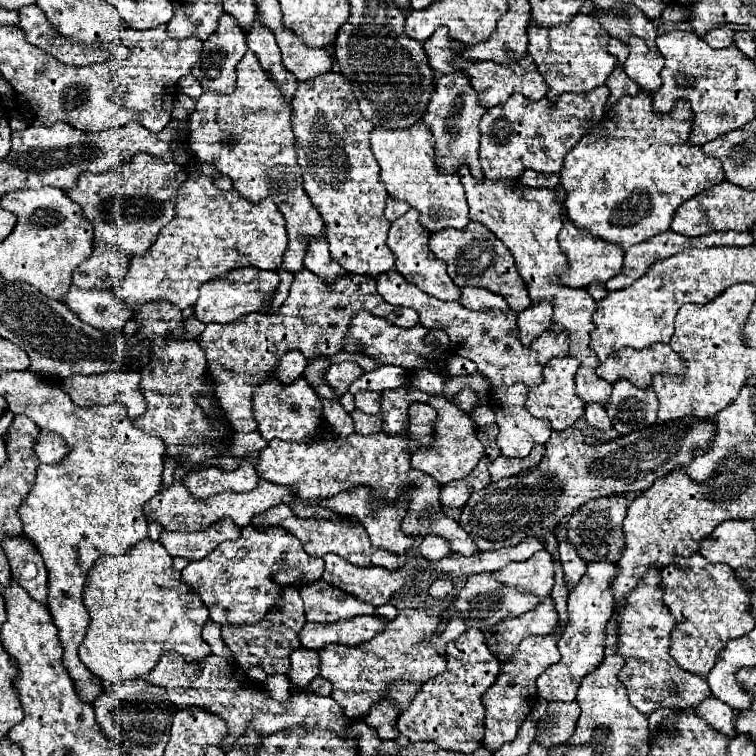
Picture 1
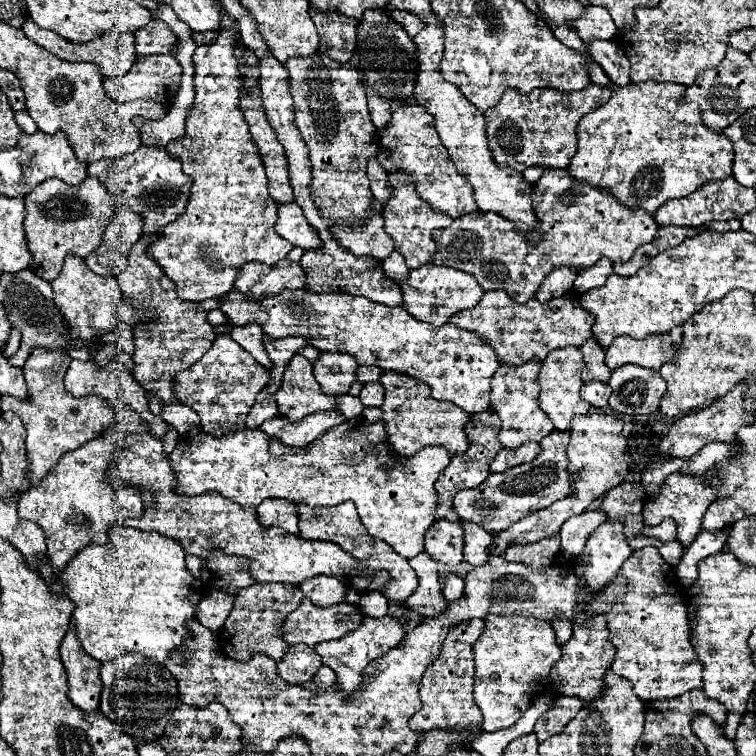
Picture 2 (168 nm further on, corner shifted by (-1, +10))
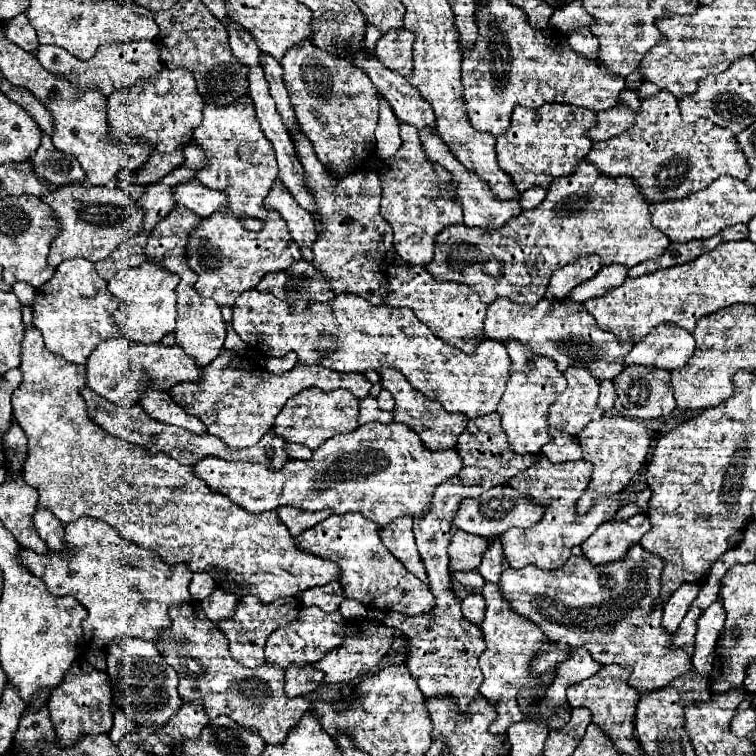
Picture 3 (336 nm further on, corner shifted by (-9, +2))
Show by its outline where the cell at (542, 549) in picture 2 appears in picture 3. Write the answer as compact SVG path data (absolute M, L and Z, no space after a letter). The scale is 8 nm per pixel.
M541 456L539 464L523 470L521 474L513 476L507 482L511 488L519 490L523 496L529 496L529 500L533 504L545 508L543 518L537 524L533 524L531 528L507 530L503 536L499 536L499 542L503 546L503 552L505 552L511 568L525 568L529 564L543 568L543 570L561 568L569 560L573 546L579 546L583 540L587 540L597 530L599 524L603 524L615 516L615 512L623 506L621 494L599 496L597 502L589 508L589 512L585 516L575 514L577 500L587 490L589 480L591 480L591 464L587 464L587 460L553 464L545 456Z

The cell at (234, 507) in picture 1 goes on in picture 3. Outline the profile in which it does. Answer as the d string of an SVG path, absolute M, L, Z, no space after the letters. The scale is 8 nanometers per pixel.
M369 422L349 434L337 434L335 438L327 440L321 448L313 452L311 460L291 460L277 472L269 470L265 464L227 462L227 460L209 456L201 460L199 464L195 464L195 474L203 478L211 490L225 494L227 498L231 498L235 504L239 504L251 514L261 514L267 510L275 510L279 506L297 506L309 512L333 508L335 514L361 512L365 518L377 522L379 526L385 526L403 514L415 516L415 514L427 512L427 508L431 506L431 492L443 480L457 476L459 466L461 466L461 458L453 448L429 450L427 446L423 446L419 436L411 432L405 424Z

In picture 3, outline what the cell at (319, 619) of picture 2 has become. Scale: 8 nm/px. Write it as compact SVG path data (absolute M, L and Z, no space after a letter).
M315 606L303 608L291 624L287 624L283 628L277 628L267 638L267 642L265 642L265 662L275 664L283 670L287 670L291 664L305 666L309 662L317 662L331 648L337 648L343 642L347 624L350 623L341 616L339 611L327 613L323 612L321 608L315 608Z

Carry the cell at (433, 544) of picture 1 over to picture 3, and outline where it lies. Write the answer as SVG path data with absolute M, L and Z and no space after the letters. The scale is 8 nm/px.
M453 532L449 546L449 568L451 570L475 570L481 564L483 552L487 550L487 540L467 532Z

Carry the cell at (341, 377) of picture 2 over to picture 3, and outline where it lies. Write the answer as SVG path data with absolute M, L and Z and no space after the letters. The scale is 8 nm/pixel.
M223 350L223 354L219 354L209 366L203 368L203 382L183 382L177 384L175 388L171 388L169 396L183 406L183 410L195 418L199 418L205 426L207 432L213 436L219 436L229 448L247 448L247 446L255 446L263 434L267 434L273 428L273 420L275 416L281 412L281 408L285 406L285 402L289 398L293 398L295 394L299 394L305 388L321 388L323 392L329 390L337 390L337 388L345 388L349 390L355 398L365 398L369 394L371 382L367 382L367 378L363 374L349 374L349 372L335 372L335 370L327 370L323 366L303 366L297 364L293 370L275 376L263 368L259 368L257 364L251 364L247 358L239 356L233 350Z

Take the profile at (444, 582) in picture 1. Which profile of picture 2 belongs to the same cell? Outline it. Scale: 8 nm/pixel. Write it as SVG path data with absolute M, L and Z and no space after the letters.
M447 574L445 584L443 584L443 596L447 602L457 600L463 594L463 578L459 578L457 574Z

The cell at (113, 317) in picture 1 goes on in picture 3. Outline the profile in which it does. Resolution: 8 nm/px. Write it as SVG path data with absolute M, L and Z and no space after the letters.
M73 258L59 264L53 278L35 292L35 304L31 304L31 310L33 324L41 330L49 352L65 358L67 362L85 364L87 356L99 342L123 336L121 328L113 320L117 306L117 296L107 290L107 282L99 278L93 262Z

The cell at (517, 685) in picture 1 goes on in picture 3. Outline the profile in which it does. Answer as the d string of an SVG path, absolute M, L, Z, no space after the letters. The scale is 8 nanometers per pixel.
M487 582L481 594L487 600L487 614L481 624L481 632L483 632L487 648L479 658L479 666L483 670L483 684L479 690L497 710L497 720L491 724L491 734L505 734L511 724L525 720L525 716L521 714L519 704L517 704L517 692L533 690L537 686L543 692L553 682L555 676L543 674L541 678L535 678L529 670L529 664L535 658L535 654L539 652L543 638L545 638L543 632L537 628L537 624L533 624L531 620L513 612L511 606L507 604L505 596L499 592L497 584Z

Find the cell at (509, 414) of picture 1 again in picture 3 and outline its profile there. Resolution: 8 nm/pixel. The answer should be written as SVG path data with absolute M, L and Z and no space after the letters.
M507 340L505 346L511 358L511 378L497 406L501 428L517 454L539 454L541 448L551 440L551 436L547 434L547 412L553 400L557 400L557 396L563 392L565 378L551 358L527 352L527 348L523 348L523 344L517 344L515 340Z

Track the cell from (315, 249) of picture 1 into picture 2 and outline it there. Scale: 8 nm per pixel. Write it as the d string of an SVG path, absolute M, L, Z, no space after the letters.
M297 204L279 206L279 218L275 230L293 246L299 246L303 250L315 250L319 248L319 244L323 244L319 240L319 232L315 232L315 228L307 224L307 218L303 216L303 210Z

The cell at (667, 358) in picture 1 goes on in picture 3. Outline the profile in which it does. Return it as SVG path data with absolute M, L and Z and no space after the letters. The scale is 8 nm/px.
M659 324L627 354L625 364L657 366L665 370L683 368L695 350L693 336L677 324Z

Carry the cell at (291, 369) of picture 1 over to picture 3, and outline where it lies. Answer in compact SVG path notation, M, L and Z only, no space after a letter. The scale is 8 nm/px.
M307 388L293 396L285 408L279 412L275 418L275 434L285 438L287 442L295 444L305 444L311 450L317 450L325 440L343 434L343 432L353 432L359 424L359 400L351 396L347 390L333 390L333 392L323 392L319 388Z

